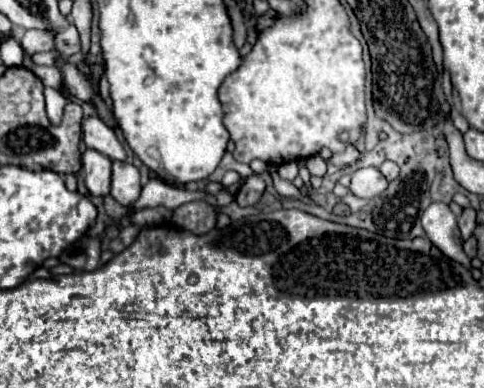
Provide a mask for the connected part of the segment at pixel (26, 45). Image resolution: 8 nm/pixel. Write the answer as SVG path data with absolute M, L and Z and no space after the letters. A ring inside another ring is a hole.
M38 29L24 31L24 35L20 39L20 45L24 49L24 67L32 69L34 67L32 57L36 53L50 51L52 49L52 39L54 39L54 33L46 33L46 31L38 31Z

